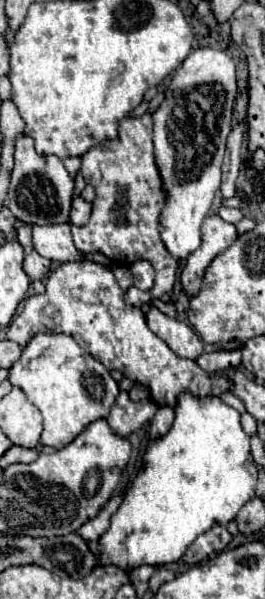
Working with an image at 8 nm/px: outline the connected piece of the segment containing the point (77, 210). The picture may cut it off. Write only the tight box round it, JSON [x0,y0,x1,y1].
[70,198,92,226]

